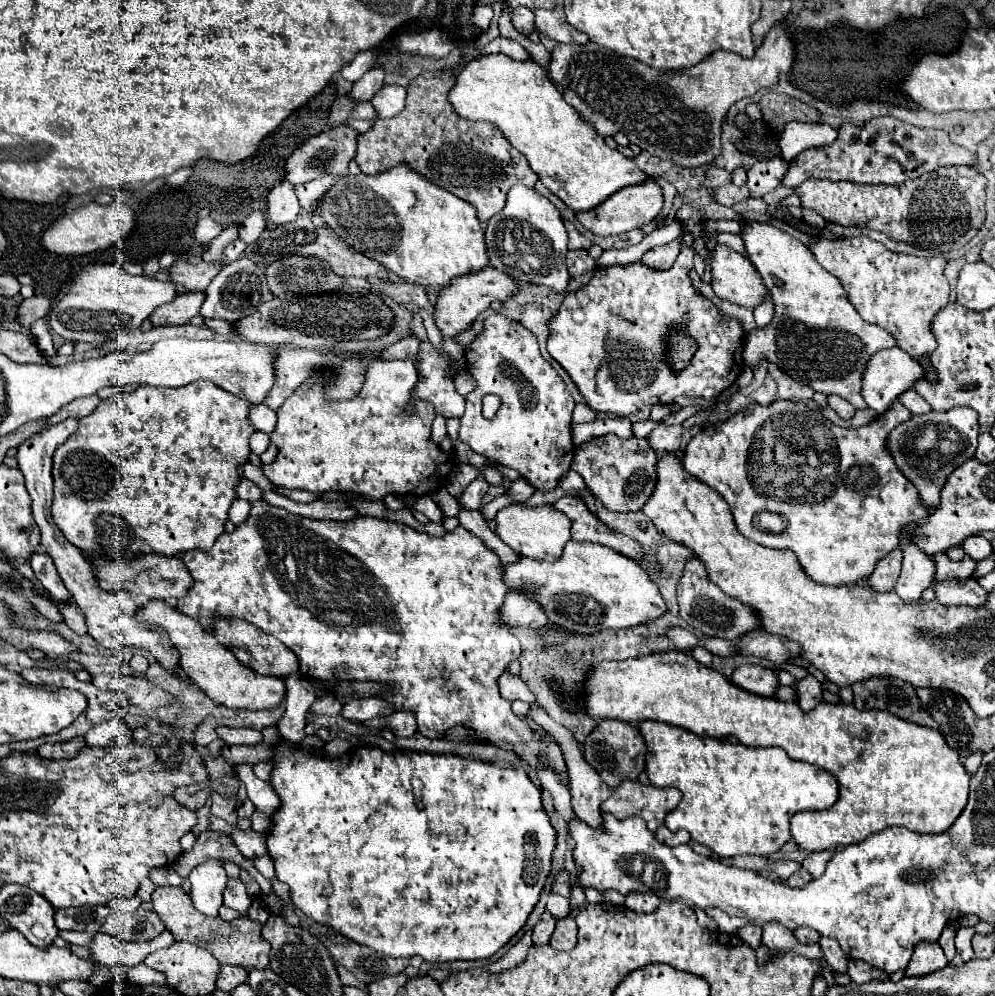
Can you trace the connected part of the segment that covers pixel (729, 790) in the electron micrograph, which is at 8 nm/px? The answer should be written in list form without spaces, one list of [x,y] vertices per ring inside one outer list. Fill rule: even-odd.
[[[640,722],[638,730],[646,742],[646,774],[652,786],[674,786],[682,792],[680,804],[668,812],[666,826],[676,830],[688,830],[692,840],[706,844],[720,858],[732,858],[742,854],[770,856],[790,840],[788,820],[800,810],[828,808],[838,800],[838,782],[832,774],[810,766],[806,762],[792,760],[782,748],[752,748],[736,744],[724,738],[700,738],[684,728],[664,722]]]

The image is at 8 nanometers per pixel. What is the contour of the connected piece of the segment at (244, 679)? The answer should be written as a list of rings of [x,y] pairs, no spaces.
[[[150,600],[146,606],[142,606],[140,620],[148,620],[148,624],[156,624],[170,636],[172,644],[180,652],[180,658],[178,658],[180,670],[202,692],[206,692],[216,704],[222,704],[222,706],[228,706],[234,710],[236,708],[260,710],[260,708],[274,708],[284,698],[286,688],[284,688],[282,678],[260,676],[260,674],[252,672],[252,668],[244,668],[244,664],[240,664],[240,660],[236,660],[236,656],[232,656],[232,652],[228,648],[224,648],[220,642],[216,642],[216,638],[212,638],[212,636],[206,638],[206,634],[202,632],[202,626],[196,620],[180,614],[176,608],[172,608],[164,600]]]

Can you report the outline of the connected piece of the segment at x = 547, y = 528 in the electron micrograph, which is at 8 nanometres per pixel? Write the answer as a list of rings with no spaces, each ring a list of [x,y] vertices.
[[[508,506],[502,508],[496,514],[498,522],[498,536],[508,544],[514,552],[520,552],[520,556],[532,558],[532,560],[548,560],[554,562],[560,558],[564,544],[570,540],[570,520],[552,510],[550,506],[540,506],[540,508],[522,508],[522,506]]]

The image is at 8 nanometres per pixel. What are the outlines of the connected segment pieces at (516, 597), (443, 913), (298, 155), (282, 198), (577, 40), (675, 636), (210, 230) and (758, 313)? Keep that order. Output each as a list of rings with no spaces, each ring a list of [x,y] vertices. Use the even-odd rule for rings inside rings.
[[[510,592],[498,612],[500,616],[500,624],[508,626],[510,630],[522,630],[522,628],[530,628],[530,630],[538,630],[542,626],[548,624],[548,618],[542,612],[542,606],[518,592]]]
[[[278,740],[274,746],[270,784],[280,796],[280,808],[272,814],[272,824],[266,832],[266,848],[274,860],[276,878],[290,886],[292,902],[310,920],[326,924],[342,936],[364,944],[386,956],[422,956],[430,964],[452,960],[482,960],[496,954],[522,926],[532,912],[550,872],[550,858],[556,846],[556,832],[542,808],[540,792],[530,782],[524,770],[500,768],[480,760],[466,760],[452,754],[420,754],[412,750],[384,752],[378,746],[358,746],[344,756],[316,756],[290,740]]]
[[[348,126],[330,128],[330,130],[320,132],[318,136],[312,136],[306,144],[296,148],[294,154],[288,158],[286,180],[292,182],[292,184],[300,184],[300,182],[314,180],[322,172],[330,172],[330,174],[336,174],[336,176],[346,174],[348,172],[348,162],[354,158],[354,152],[356,152],[356,140],[358,140],[358,132],[348,128]]]
[[[282,182],[268,192],[268,206],[266,206],[268,222],[272,222],[276,226],[292,222],[292,220],[296,220],[298,212],[300,212],[300,204],[288,182]]]
[[[560,6],[554,10],[538,8],[534,10],[534,16],[536,16],[536,30],[554,42],[562,42],[562,44],[586,44],[588,42],[588,36],[584,32],[578,32],[564,20],[564,12]]]
[[[670,628],[666,634],[672,638],[672,642],[674,642],[680,650],[688,650],[688,648],[694,648],[694,646],[696,646],[696,636],[694,636],[692,632],[688,632],[688,630]]]
[[[206,216],[206,218],[200,218],[200,220],[198,220],[198,226],[194,229],[194,237],[195,240],[212,240],[212,238],[216,238],[222,230],[223,226],[220,223],[212,220],[210,216]]]
[[[770,298],[754,310],[754,320],[758,328],[766,328],[772,322],[772,316],[774,316],[774,304]]]

